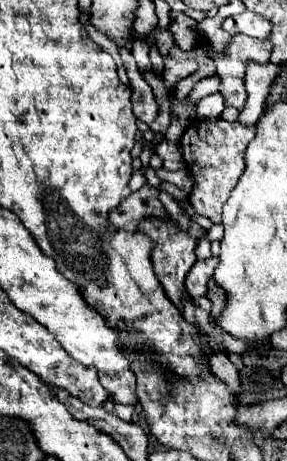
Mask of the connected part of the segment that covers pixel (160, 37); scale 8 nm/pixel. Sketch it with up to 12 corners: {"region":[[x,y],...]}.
{"region":[[159,28],[151,34],[149,42],[157,42],[163,58],[169,58],[169,48],[175,44],[171,32]]}

